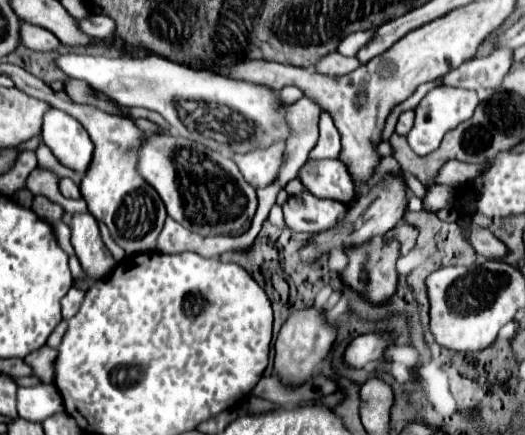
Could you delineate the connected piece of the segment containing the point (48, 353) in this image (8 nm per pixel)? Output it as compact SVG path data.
M41 347L35 353L29 353L25 357L25 363L33 369L35 377L41 377L41 379L45 379L45 381L51 383L51 379L53 379L53 365L51 363L55 361L55 355L57 355L55 349Z

